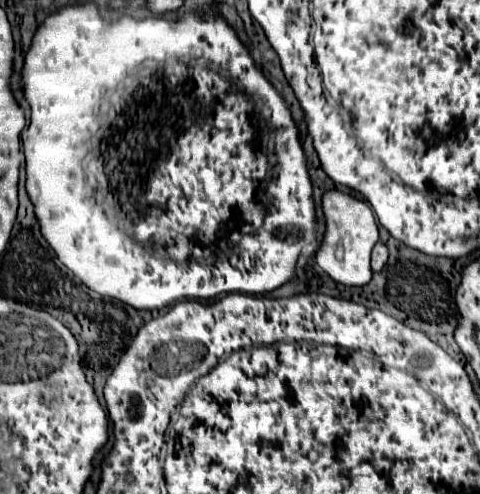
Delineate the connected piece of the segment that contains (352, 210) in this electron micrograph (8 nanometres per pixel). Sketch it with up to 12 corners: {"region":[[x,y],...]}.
{"region":[[342,191],[322,197],[316,263],[346,287],[372,279],[372,209]]}

